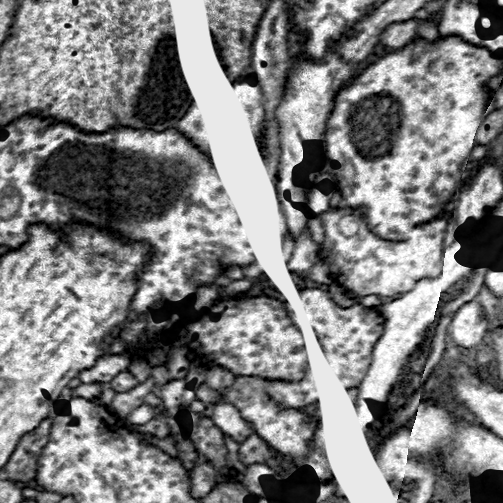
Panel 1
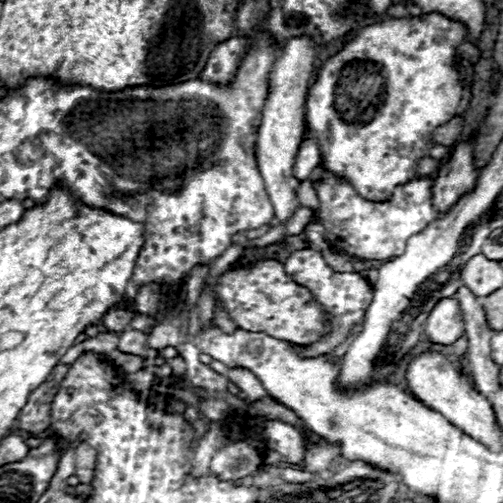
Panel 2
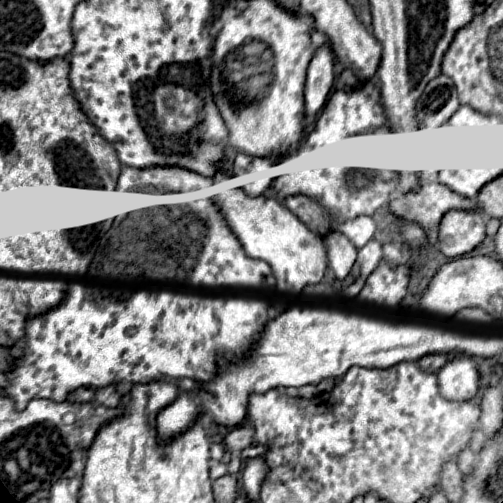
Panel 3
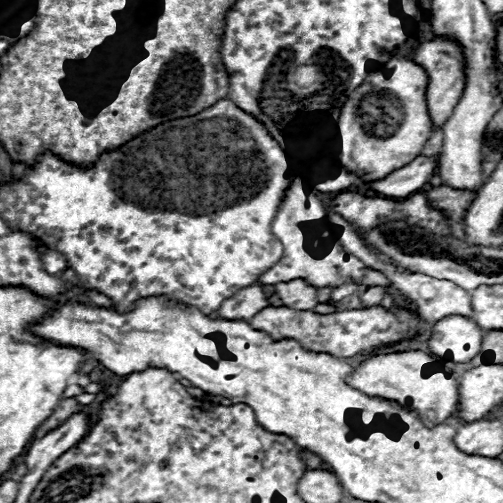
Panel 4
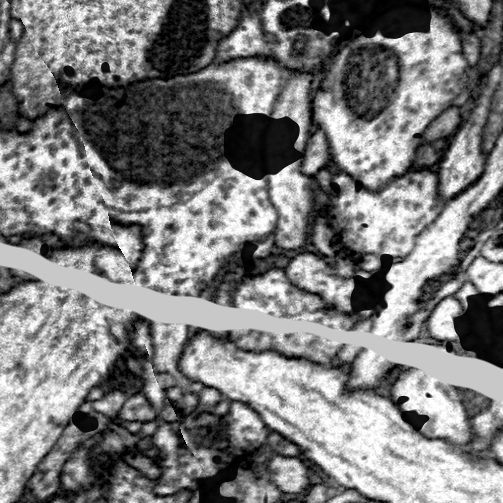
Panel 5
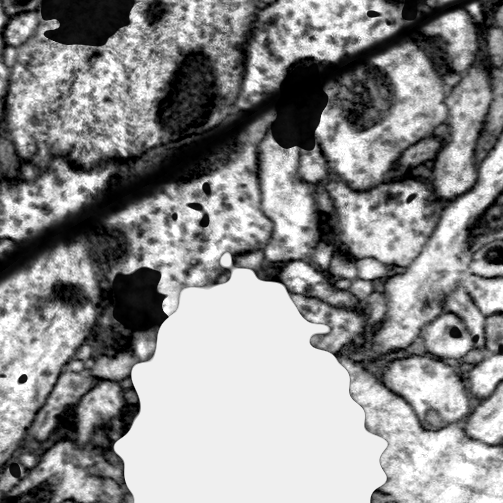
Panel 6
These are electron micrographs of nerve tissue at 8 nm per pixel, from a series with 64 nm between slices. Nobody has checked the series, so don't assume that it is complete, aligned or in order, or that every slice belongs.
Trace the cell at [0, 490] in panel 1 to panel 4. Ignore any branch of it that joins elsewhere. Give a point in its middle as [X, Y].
[6, 493]

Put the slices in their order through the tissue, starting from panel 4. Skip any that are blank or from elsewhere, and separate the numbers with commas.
4, 3, 6, 5, 2, 1

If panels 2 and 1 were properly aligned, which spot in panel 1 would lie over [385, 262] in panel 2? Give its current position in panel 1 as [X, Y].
[394, 299]

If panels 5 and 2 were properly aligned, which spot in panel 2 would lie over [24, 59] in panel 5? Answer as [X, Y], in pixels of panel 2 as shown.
[3, 41]

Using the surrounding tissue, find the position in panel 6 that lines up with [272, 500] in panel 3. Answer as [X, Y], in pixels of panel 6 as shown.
[95, 439]

